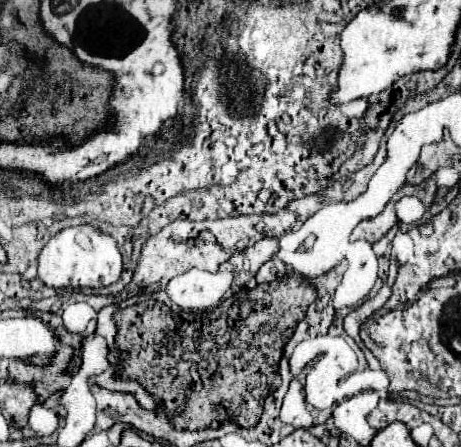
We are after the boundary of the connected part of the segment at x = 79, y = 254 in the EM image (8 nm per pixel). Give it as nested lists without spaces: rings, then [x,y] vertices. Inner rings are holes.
[[[90,224],[56,232],[38,256],[38,278],[52,288],[100,288],[114,284],[122,274],[122,254],[116,240]]]

